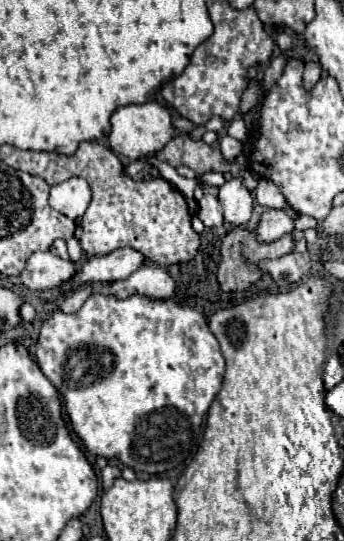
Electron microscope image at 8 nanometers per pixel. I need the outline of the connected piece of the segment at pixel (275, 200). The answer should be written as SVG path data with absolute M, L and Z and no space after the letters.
M264 178L260 180L258 188L256 188L256 200L260 206L266 206L266 208L278 208L278 210L284 210L290 218L298 218L300 214L296 210L292 210L286 200L282 198L282 194L278 194L278 186L274 186L274 182L266 182Z

